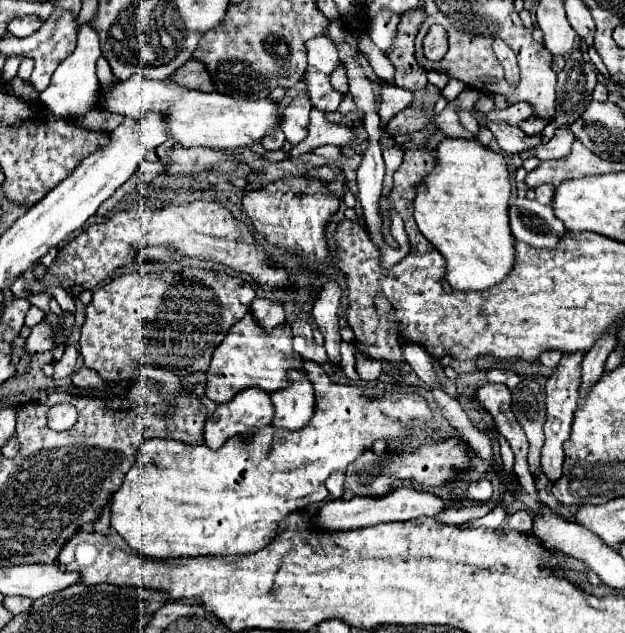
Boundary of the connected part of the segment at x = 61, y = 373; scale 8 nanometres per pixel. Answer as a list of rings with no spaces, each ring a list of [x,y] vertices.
[[[66,345],[66,351],[64,351],[64,357],[60,361],[54,363],[54,379],[60,381],[64,377],[70,377],[76,369],[76,359],[78,359],[78,351],[74,345]]]

